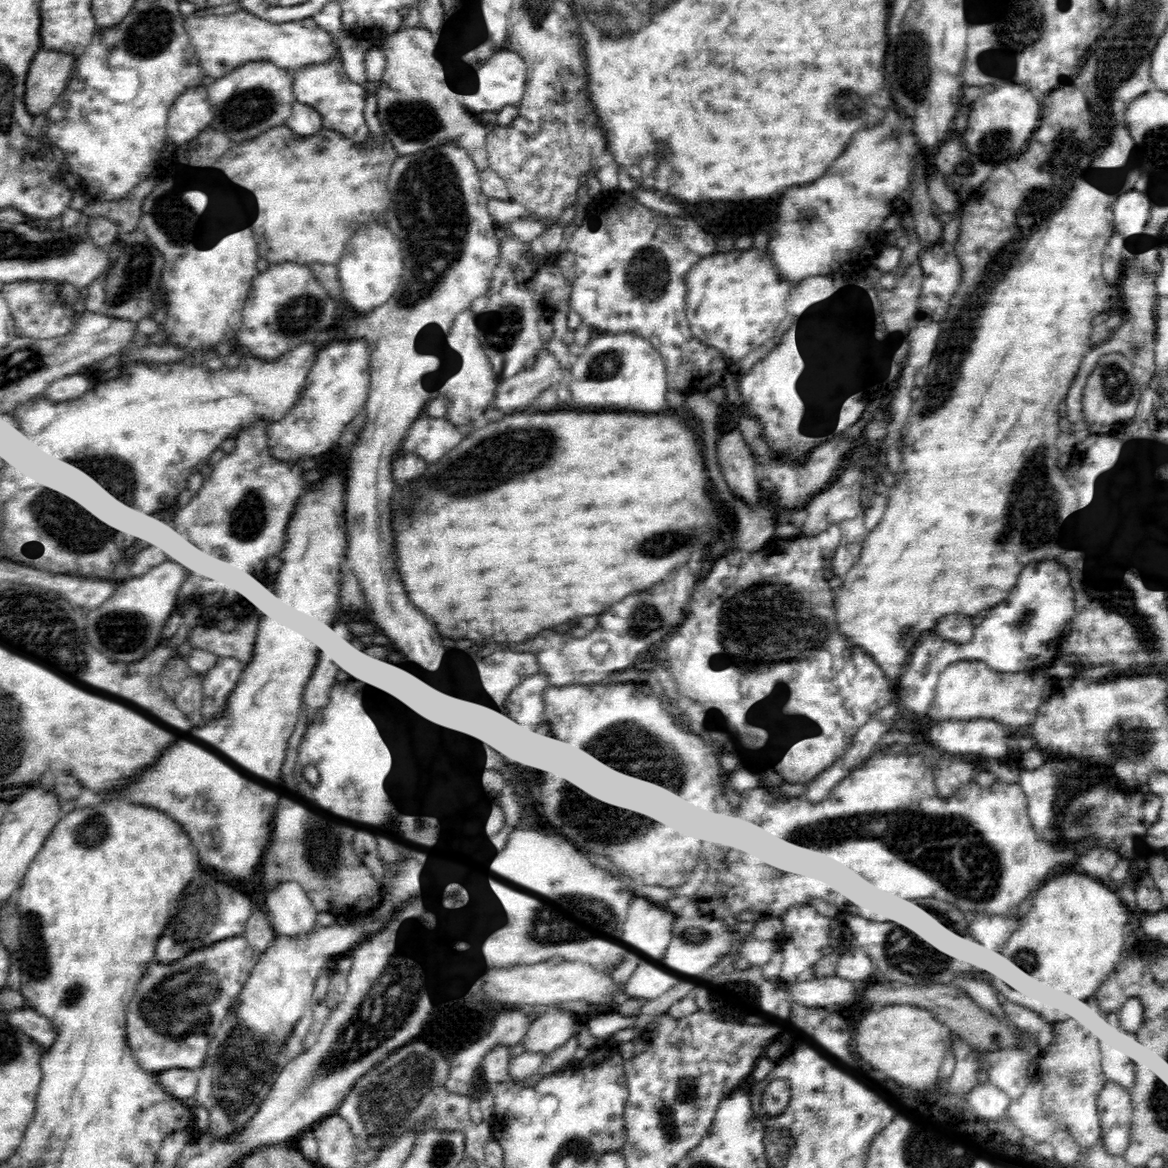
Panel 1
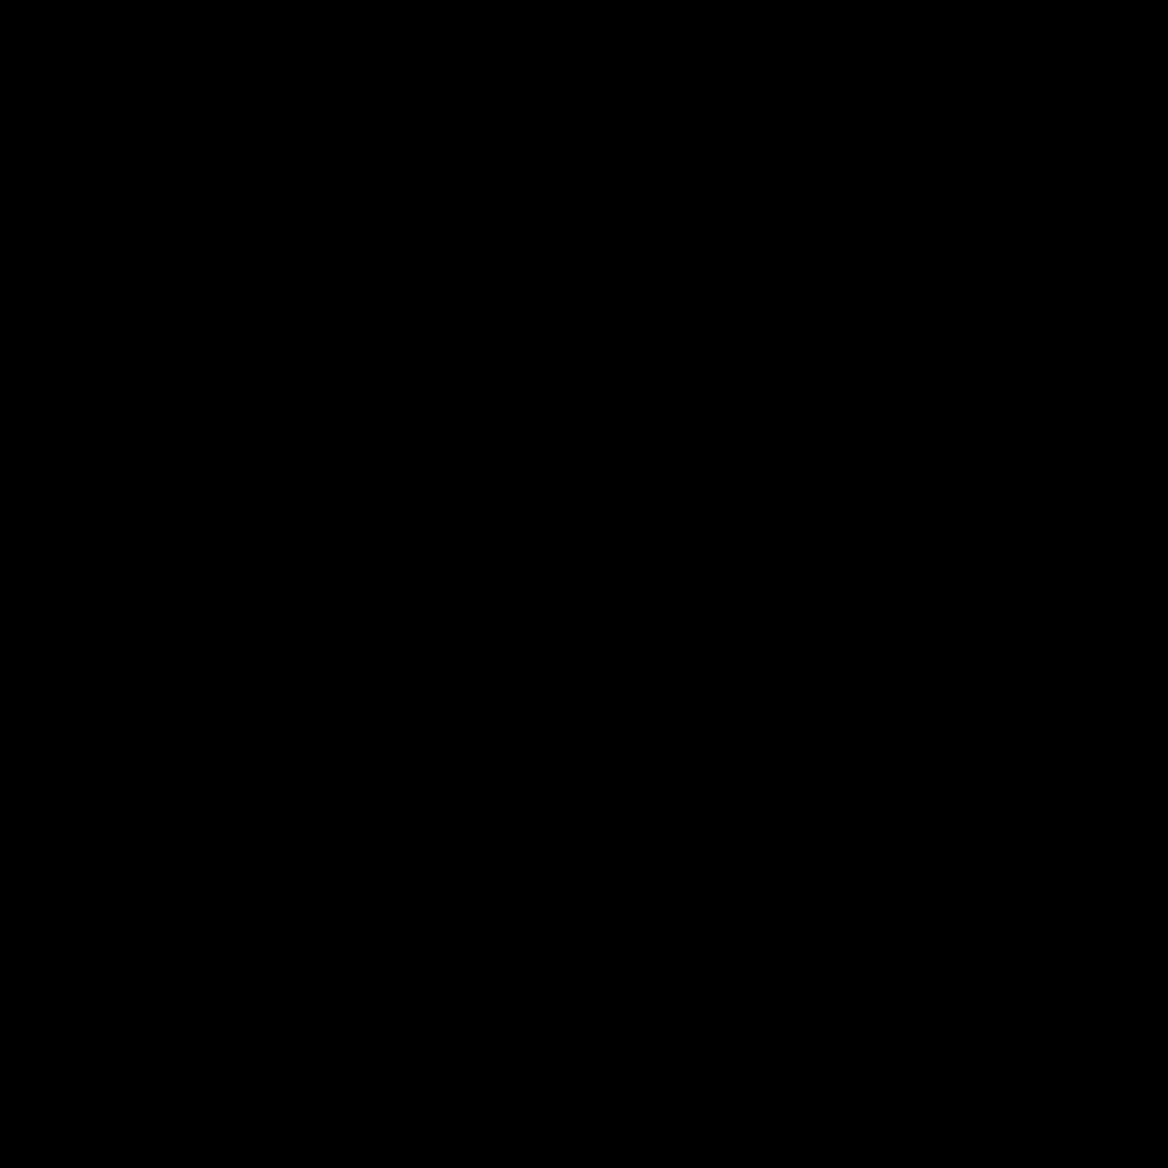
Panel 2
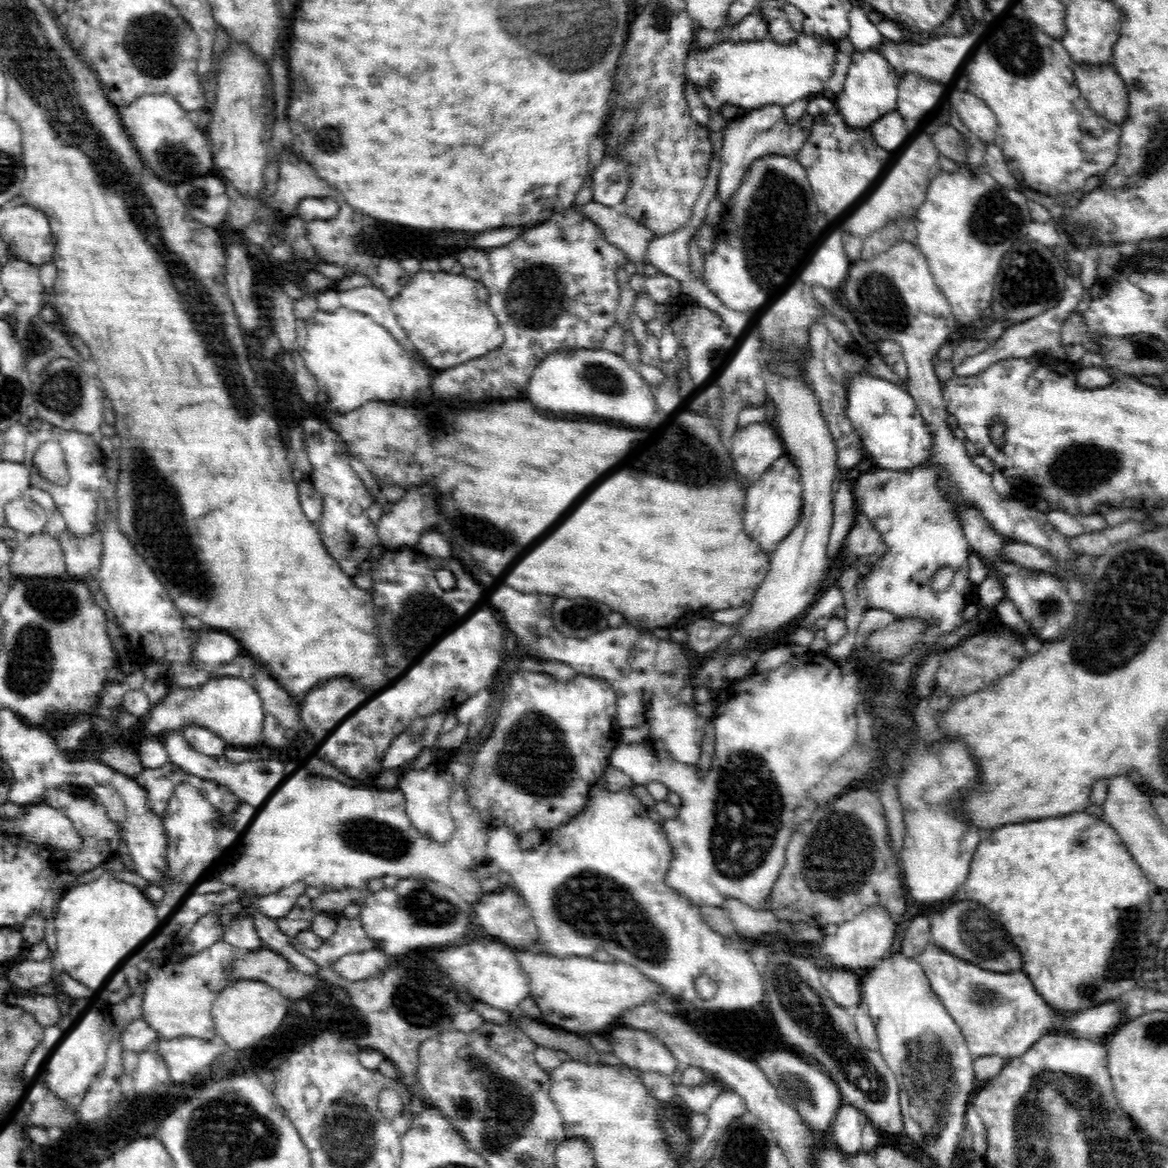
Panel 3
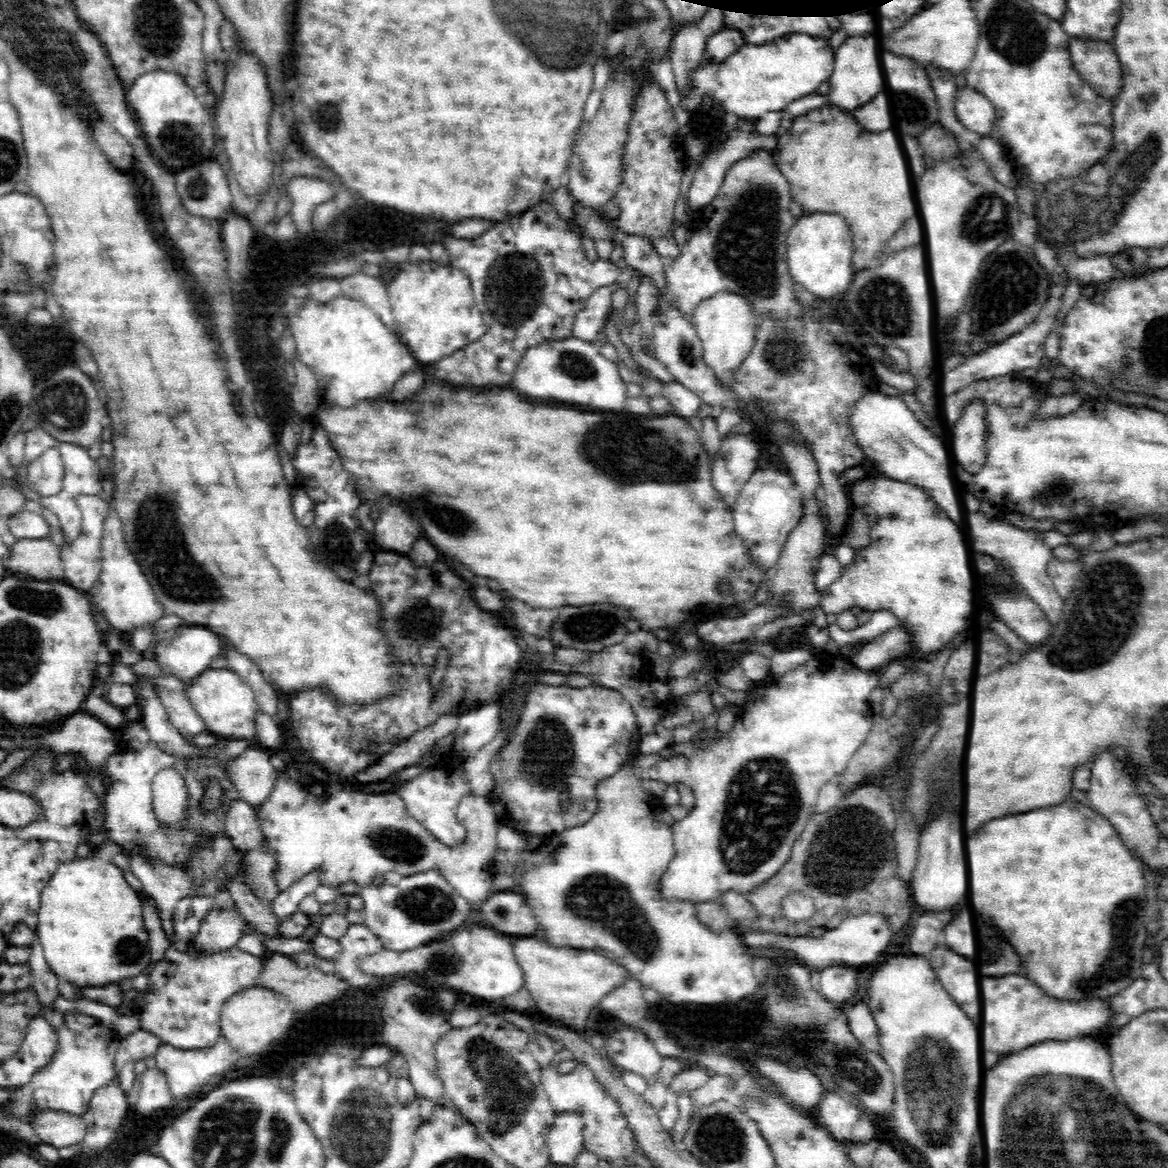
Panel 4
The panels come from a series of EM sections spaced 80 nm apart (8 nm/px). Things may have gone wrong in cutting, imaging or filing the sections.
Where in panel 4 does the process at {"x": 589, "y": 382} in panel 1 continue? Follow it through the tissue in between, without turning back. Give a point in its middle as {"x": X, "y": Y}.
{"x": 571, "y": 370}

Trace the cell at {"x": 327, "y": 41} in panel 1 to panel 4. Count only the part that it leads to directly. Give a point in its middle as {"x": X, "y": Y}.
{"x": 944, "y": 36}

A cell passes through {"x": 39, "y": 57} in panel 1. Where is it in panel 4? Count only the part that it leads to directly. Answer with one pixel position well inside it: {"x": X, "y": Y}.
{"x": 1093, "y": 60}

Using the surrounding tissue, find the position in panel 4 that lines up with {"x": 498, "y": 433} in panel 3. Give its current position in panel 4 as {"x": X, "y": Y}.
{"x": 481, "y": 426}

